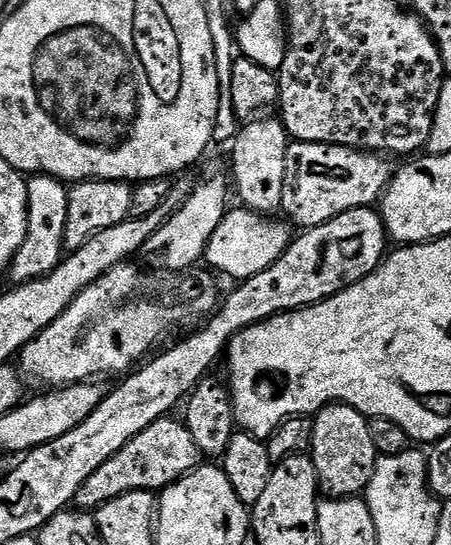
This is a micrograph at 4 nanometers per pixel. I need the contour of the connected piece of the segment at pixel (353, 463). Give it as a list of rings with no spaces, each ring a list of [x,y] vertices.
[[[332,403],[313,417],[313,439],[309,456],[315,468],[315,479],[327,497],[354,497],[362,494],[371,482],[377,454],[373,447],[371,422],[353,407]]]

